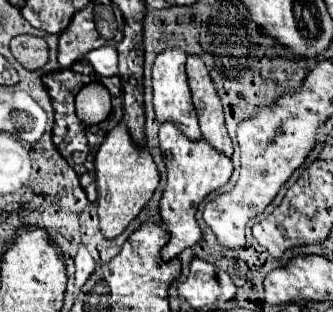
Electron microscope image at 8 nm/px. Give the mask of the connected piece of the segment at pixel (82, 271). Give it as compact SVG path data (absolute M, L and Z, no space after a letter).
M80 245L78 253L76 253L76 287L82 287L86 283L86 279L90 277L90 273L96 269L96 261L92 261L92 255L88 255L88 249L84 249L84 245Z

